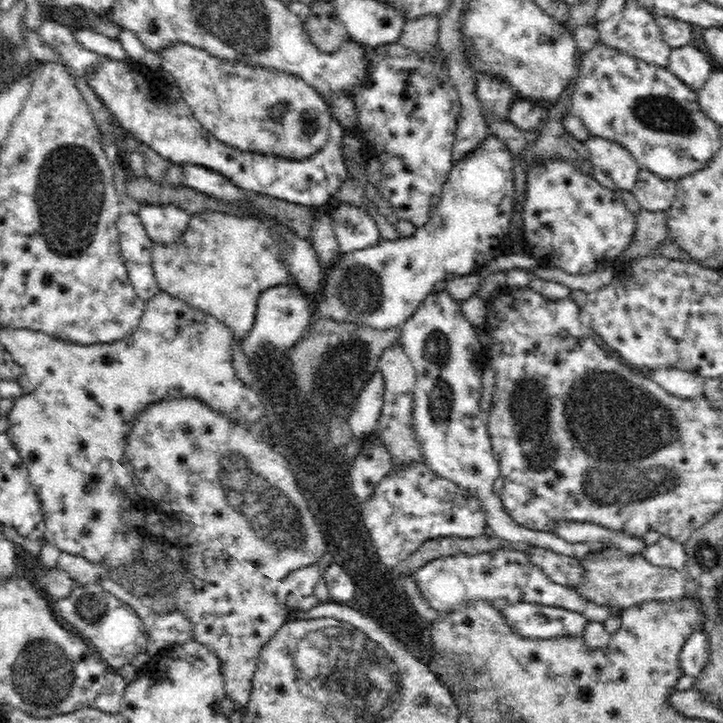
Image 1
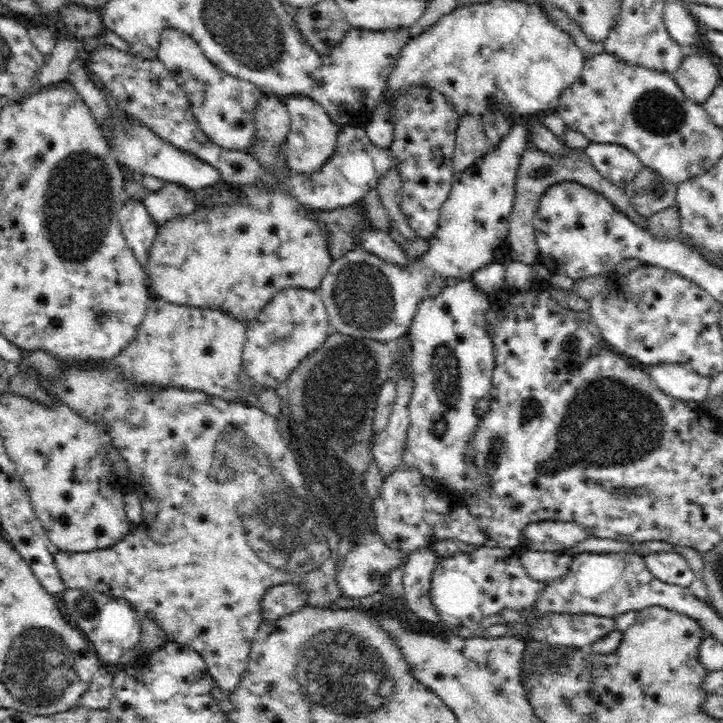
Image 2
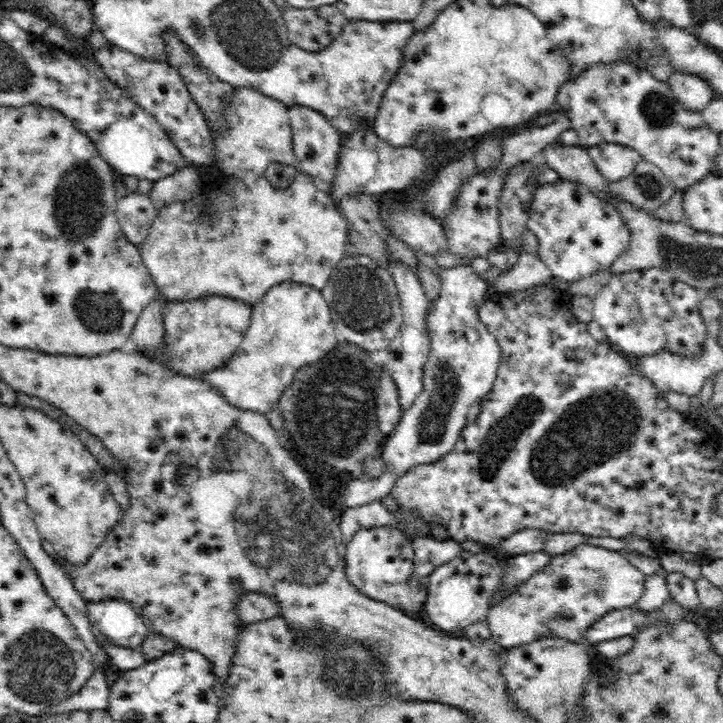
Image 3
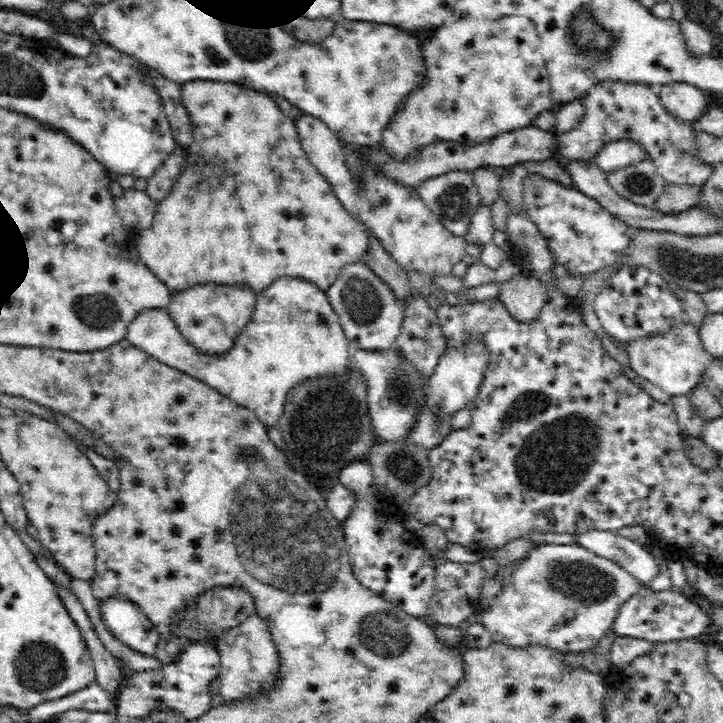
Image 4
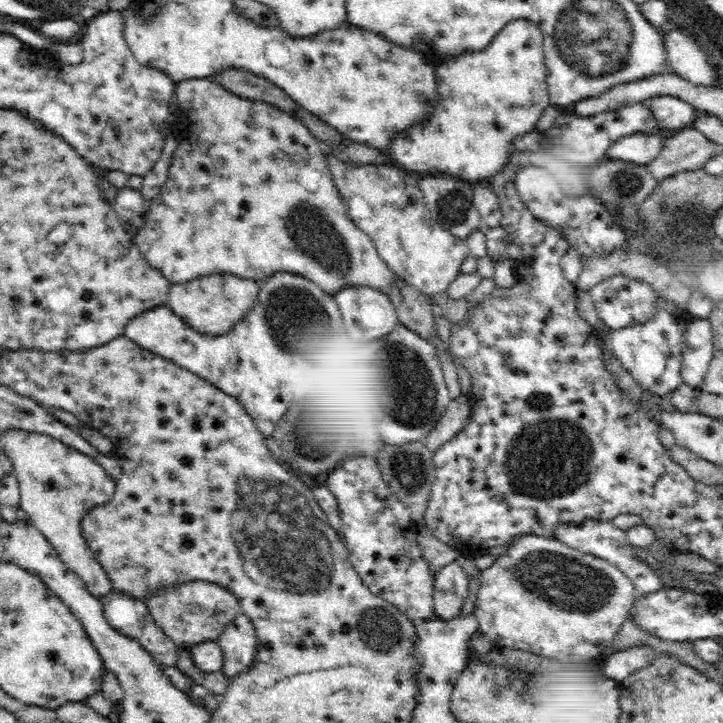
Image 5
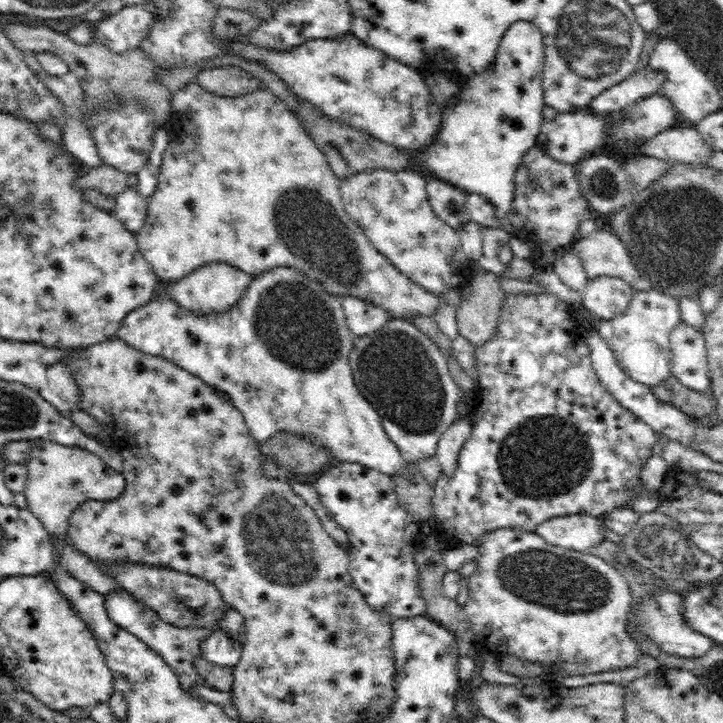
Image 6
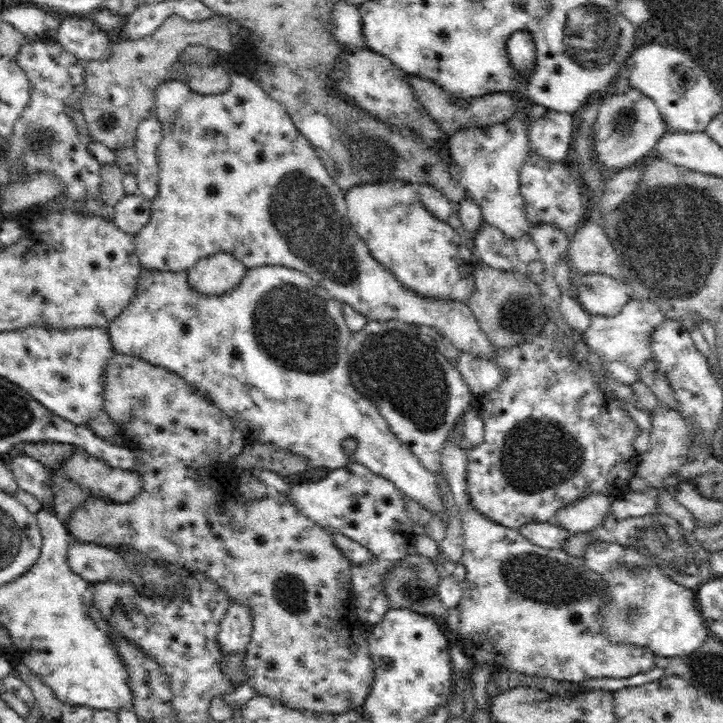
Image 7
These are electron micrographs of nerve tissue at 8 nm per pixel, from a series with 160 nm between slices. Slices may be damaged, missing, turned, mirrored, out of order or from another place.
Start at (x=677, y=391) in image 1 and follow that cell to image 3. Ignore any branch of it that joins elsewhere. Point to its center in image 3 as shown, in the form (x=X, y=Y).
(x=668, y=371)

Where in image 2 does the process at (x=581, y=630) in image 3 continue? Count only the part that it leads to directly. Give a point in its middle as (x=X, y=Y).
(x=604, y=584)

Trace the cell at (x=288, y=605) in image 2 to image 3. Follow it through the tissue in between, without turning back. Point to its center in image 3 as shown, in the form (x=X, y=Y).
(x=252, y=607)

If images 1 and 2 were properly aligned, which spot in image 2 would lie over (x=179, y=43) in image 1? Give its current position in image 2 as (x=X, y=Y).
(x=185, y=47)

